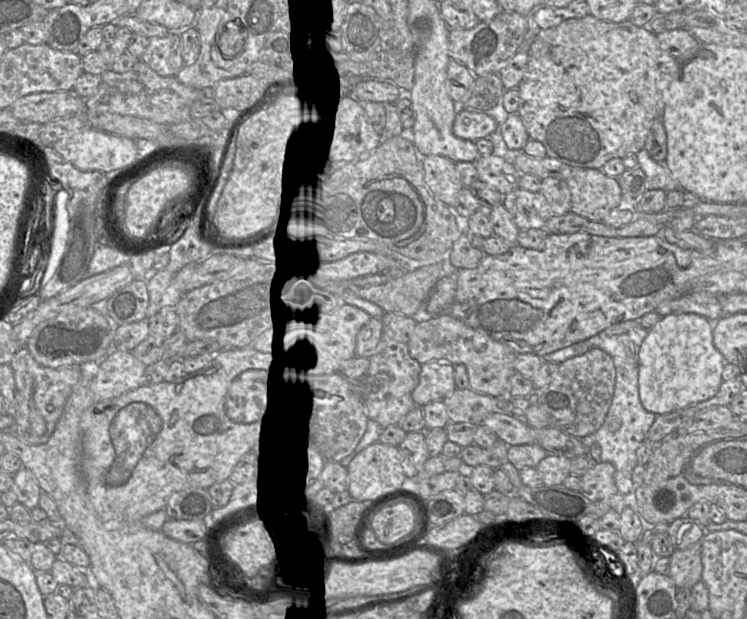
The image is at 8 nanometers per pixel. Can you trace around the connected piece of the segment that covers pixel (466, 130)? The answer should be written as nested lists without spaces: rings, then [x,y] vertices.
[[[466,109],[456,114],[453,123],[453,133],[456,137],[473,142],[489,137],[498,128],[499,124],[487,113]]]

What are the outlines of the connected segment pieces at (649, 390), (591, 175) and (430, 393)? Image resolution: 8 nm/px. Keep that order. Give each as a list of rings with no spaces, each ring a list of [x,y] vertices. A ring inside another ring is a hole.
[[[694,313],[670,314],[648,330],[638,352],[639,396],[647,411],[669,414],[718,393],[723,382],[723,366],[728,362],[714,345],[713,323]]]
[[[575,169],[567,181],[571,192],[570,211],[592,221],[601,221],[611,210],[624,204],[622,188],[615,177],[606,175],[601,169]]]
[[[432,361],[422,365],[419,381],[412,397],[418,407],[441,400],[456,389],[454,365],[451,362]]]

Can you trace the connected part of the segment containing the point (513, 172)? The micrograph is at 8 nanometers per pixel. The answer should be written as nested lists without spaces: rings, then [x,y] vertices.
[[[490,154],[481,155],[475,162],[478,180],[506,195],[518,187],[518,182],[523,175],[513,164],[504,158]]]

